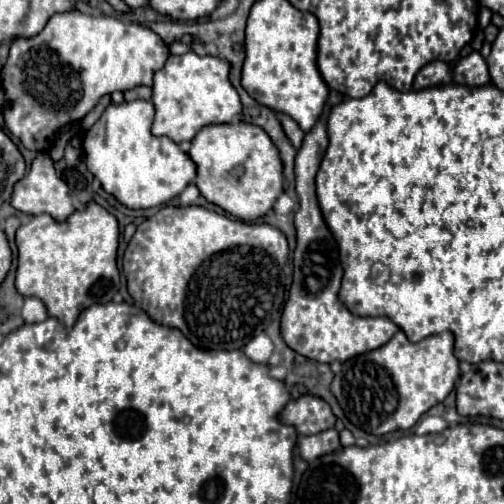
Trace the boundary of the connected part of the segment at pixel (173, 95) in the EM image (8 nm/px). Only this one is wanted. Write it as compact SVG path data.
M193 51L185 55L169 55L165 67L159 69L153 79L153 135L167 135L175 143L181 143L191 141L205 125L231 123L241 113L243 105L229 81L229 71L231 63L221 57L199 57Z

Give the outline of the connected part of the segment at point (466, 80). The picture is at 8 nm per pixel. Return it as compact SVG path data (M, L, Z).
M475 51L475 53L459 59L459 63L455 67L455 79L457 79L457 83L471 85L471 87L489 85L491 77L489 77L487 63L485 63L483 55Z

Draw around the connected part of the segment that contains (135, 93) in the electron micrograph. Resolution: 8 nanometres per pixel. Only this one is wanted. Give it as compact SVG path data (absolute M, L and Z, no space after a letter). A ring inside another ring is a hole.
M139 85L139 87L133 87L129 91L125 91L125 99L127 101L133 101L133 99L151 99L151 87L145 87L145 85Z

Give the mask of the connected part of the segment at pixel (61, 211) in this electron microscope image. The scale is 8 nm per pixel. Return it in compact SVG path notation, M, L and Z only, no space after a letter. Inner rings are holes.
M39 151L37 153L37 157L33 159L33 165L29 169L29 173L15 183L9 205L13 209L23 211L23 213L29 213L29 215L47 213L47 215L51 215L51 217L55 217L59 221L67 219L67 215L71 215L71 211L75 211L75 207L71 203L69 187L67 187L67 183L61 177L57 177L55 167L53 167L53 161L49 157L49 151Z

